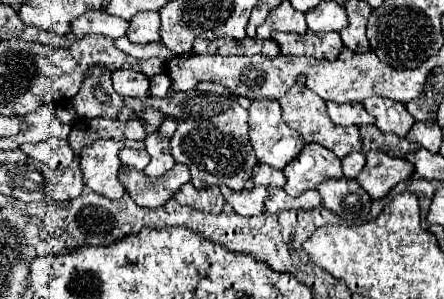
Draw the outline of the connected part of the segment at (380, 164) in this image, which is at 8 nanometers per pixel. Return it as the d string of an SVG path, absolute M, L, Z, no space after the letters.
M369 151L367 163L357 175L357 183L373 197L385 197L397 183L407 181L413 175L413 165L407 159L391 157L381 151Z

